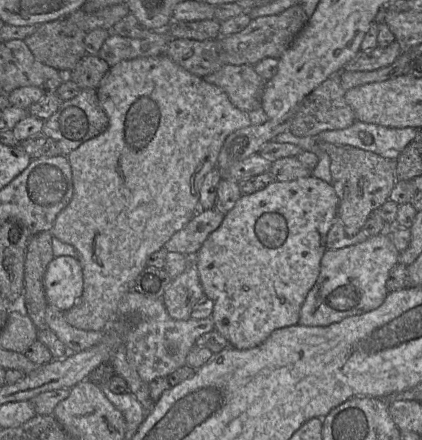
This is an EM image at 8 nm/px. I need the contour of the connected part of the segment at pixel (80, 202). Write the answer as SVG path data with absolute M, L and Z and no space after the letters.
M164 54L120 61L110 67L96 91L101 107L108 116L109 125L102 133L85 141L67 156L72 170L74 192L70 203L57 215L49 231L53 237L72 245L77 251L77 259L83 271L83 293L72 308L64 311L64 318L71 326L85 331L104 331L113 323L121 298L133 289L136 277L147 267L148 257L163 248L173 234L182 229L199 210L203 178L216 168L219 152L227 136L251 125L248 114L235 107L222 89L188 72Z

